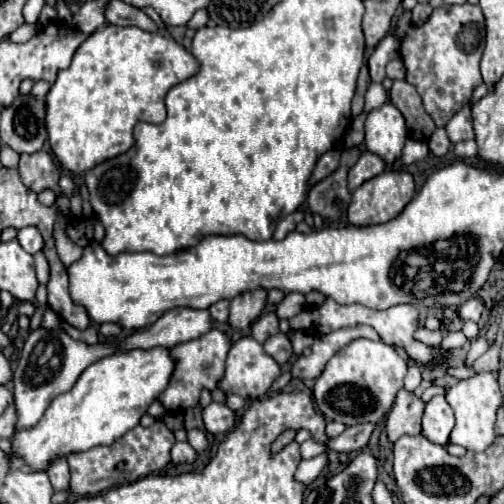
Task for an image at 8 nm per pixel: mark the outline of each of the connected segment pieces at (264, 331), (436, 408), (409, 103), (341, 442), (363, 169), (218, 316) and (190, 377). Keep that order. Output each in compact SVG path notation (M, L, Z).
M264 313L264 315L252 325L250 333L252 333L252 337L254 337L258 343L264 343L268 337L280 333L276 313Z
M440 395L432 397L424 411L422 435L436 445L446 445L452 427L454 427L454 413L446 403L446 399Z
M394 81L392 89L388 91L388 99L404 115L410 139L426 143L428 137L432 135L432 131L436 129L436 125L434 125L432 117L428 117L416 87L406 81Z
M364 423L364 425L354 425L354 427L346 427L346 431L336 437L334 441L328 443L330 449L338 451L338 453L350 453L350 451L362 451L364 445L368 443L370 435L374 431L372 423Z
M364 151L360 155L360 159L356 161L356 165L348 171L348 189L356 191L364 181L380 175L384 169L386 169L386 165L380 157L376 157L370 151Z
M218 301L216 305L212 305L210 307L210 313L212 313L212 317L216 319L216 321L220 321L220 323L226 323L228 321L228 305L230 305L230 301Z
M212 329L198 339L192 339L192 341L186 341L186 343L172 347L172 357L176 359L176 369L174 369L174 375L170 379L170 385L158 397L162 401L162 405L170 413L184 411L184 409L190 409L190 407L198 407L200 391L202 389L208 389L208 391L216 389L218 381L224 377L224 361L226 361L230 345L232 343L230 343L228 333L224 333L220 329Z

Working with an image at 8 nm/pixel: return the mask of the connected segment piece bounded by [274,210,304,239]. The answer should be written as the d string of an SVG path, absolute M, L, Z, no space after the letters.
M300 210L295 211L294 213L288 215L286 219L282 219L276 227L276 233L274 233L274 239L284 239L286 233L294 231L294 227L304 220L304 213Z

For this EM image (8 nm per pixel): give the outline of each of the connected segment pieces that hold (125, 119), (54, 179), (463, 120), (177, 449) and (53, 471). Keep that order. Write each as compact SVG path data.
M106 23L98 31L90 33L86 41L76 49L72 65L58 73L58 79L46 95L46 129L54 157L64 169L80 175L110 157L126 153L134 145L134 125L138 121L162 123L166 119L166 93L174 85L196 75L198 69L200 63L196 57L192 57L192 53L172 37L142 31L140 27L120 27Z
M36 151L36 153L22 153L20 155L20 165L18 165L20 177L24 181L24 185L36 193L50 189L56 193L56 199L62 195L62 189L58 185L60 179L60 171L54 163L52 153L48 151Z
M466 105L464 109L460 109L446 125L446 133L450 137L452 143L458 141L466 141L474 137L474 129L472 129L472 115L470 115L470 107Z
M176 443L172 447L172 463L194 463L196 461L196 451L190 443Z
M56 457L56 461L52 461L52 465L48 465L46 473L48 473L48 477L50 477L50 483L52 483L54 491L64 491L64 489L68 489L70 473L68 473L66 457Z

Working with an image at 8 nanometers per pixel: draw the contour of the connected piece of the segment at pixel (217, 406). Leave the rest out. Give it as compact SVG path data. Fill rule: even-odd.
M212 401L206 409L204 409L204 425L210 433L228 433L236 423L236 413L222 405L222 403L216 403Z

